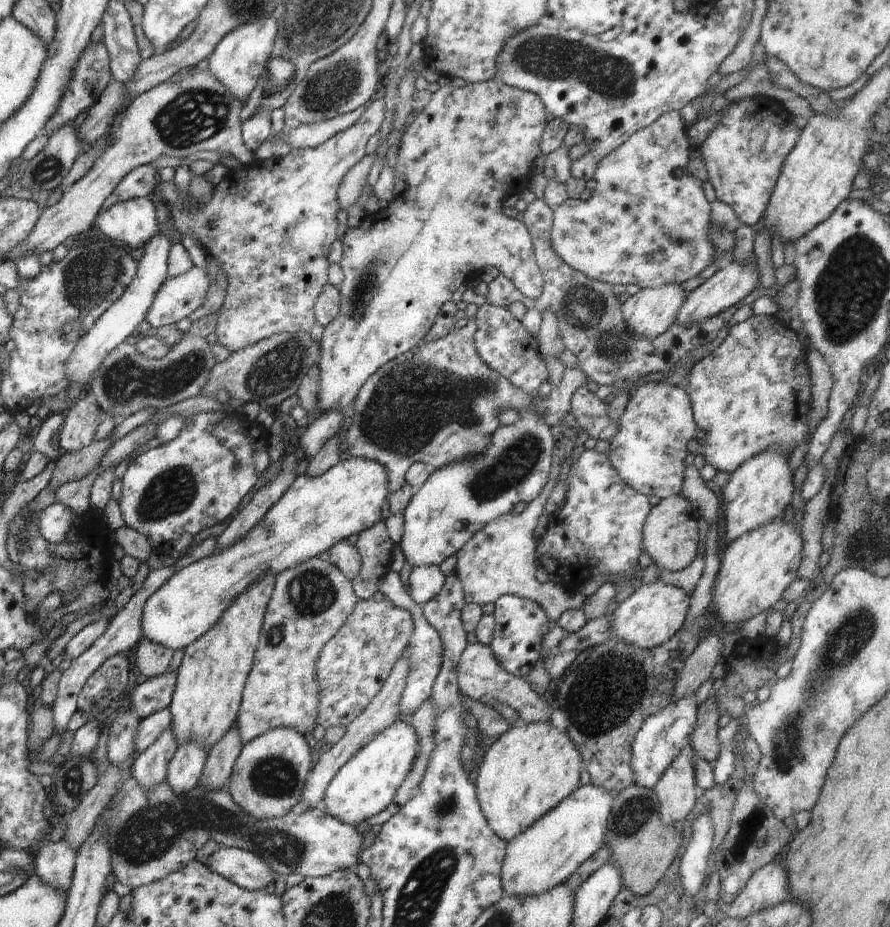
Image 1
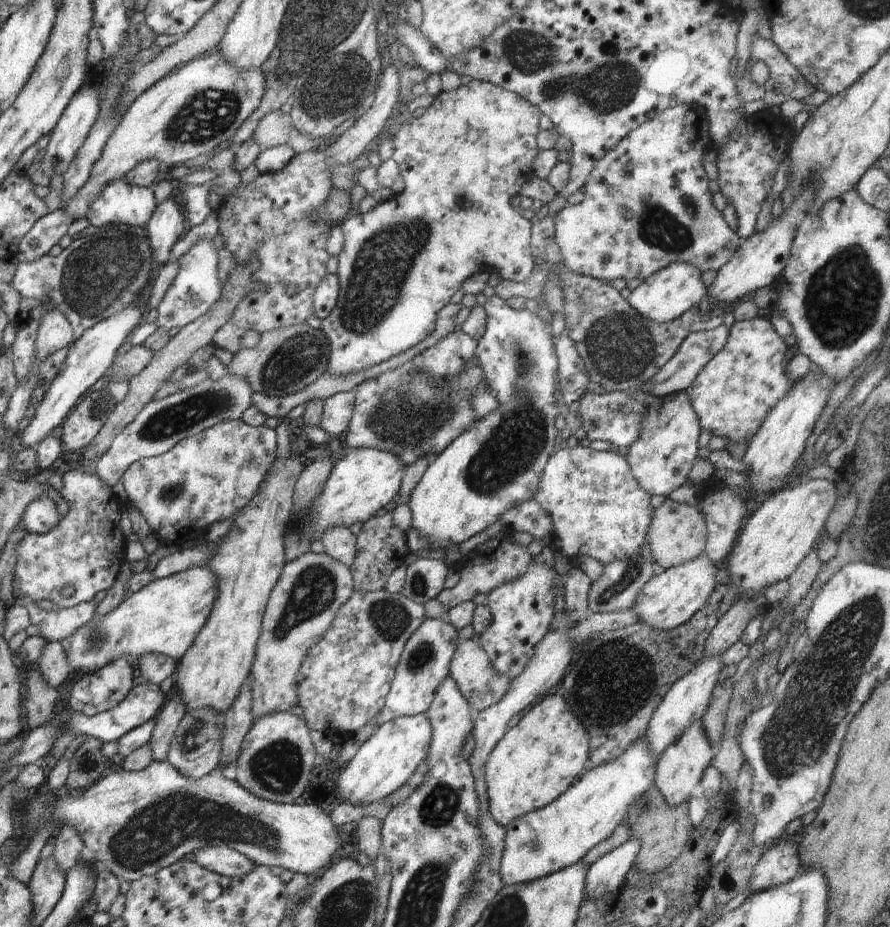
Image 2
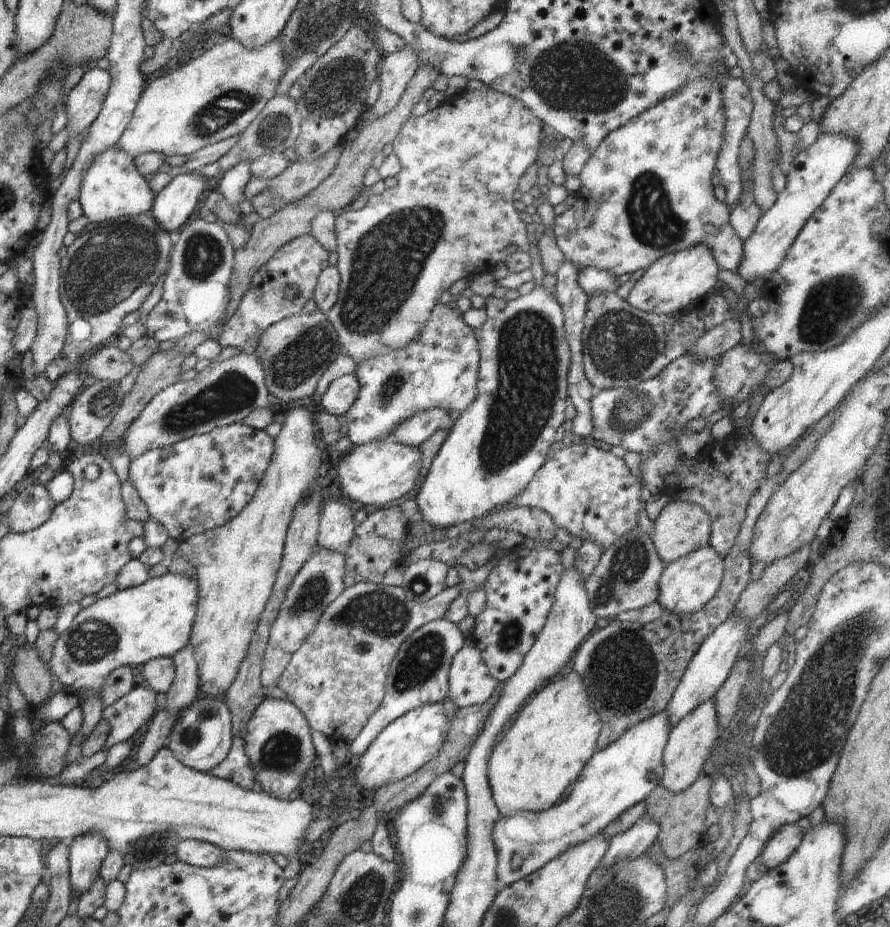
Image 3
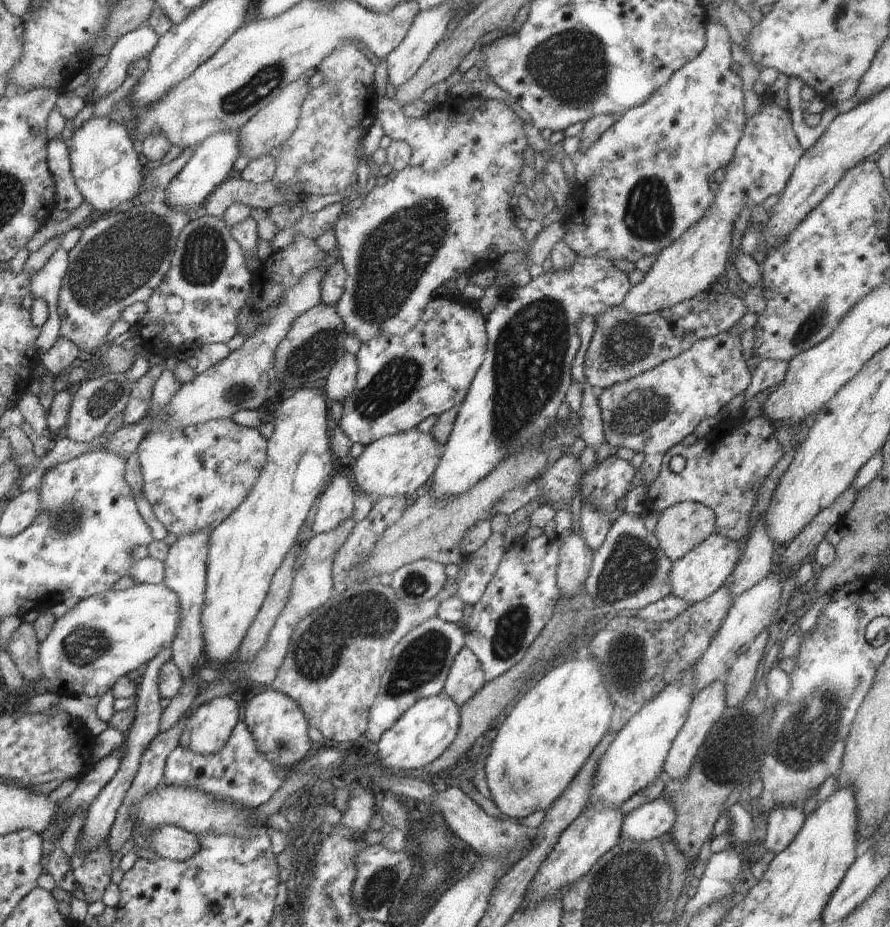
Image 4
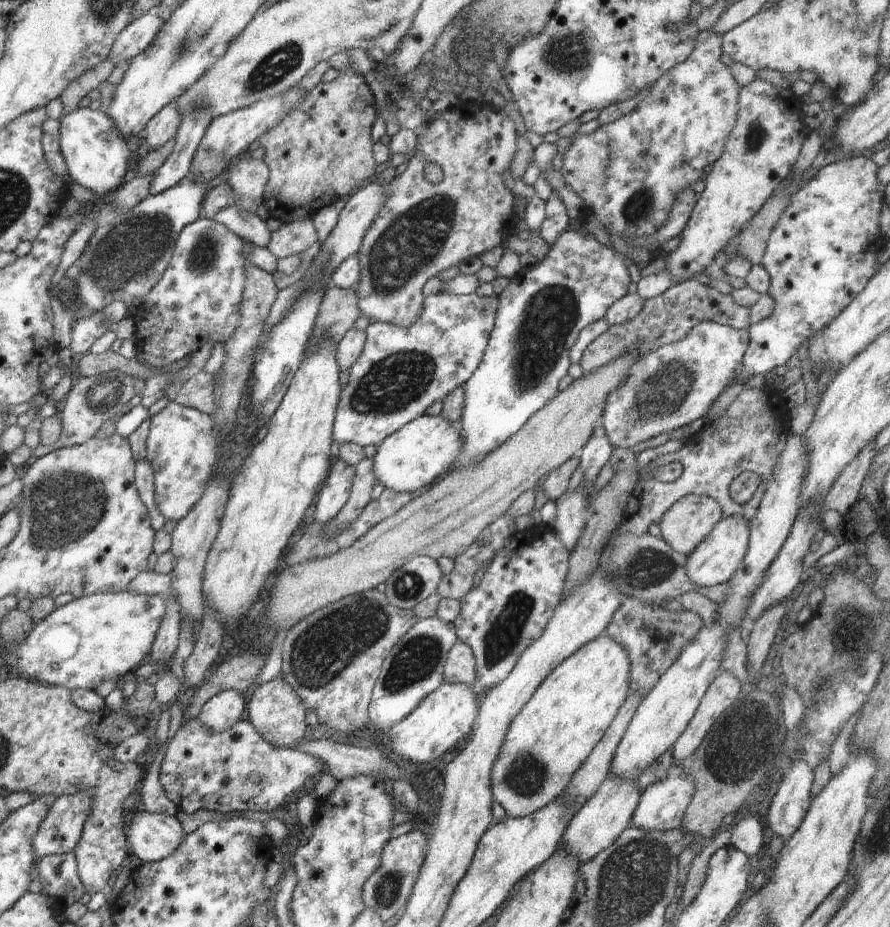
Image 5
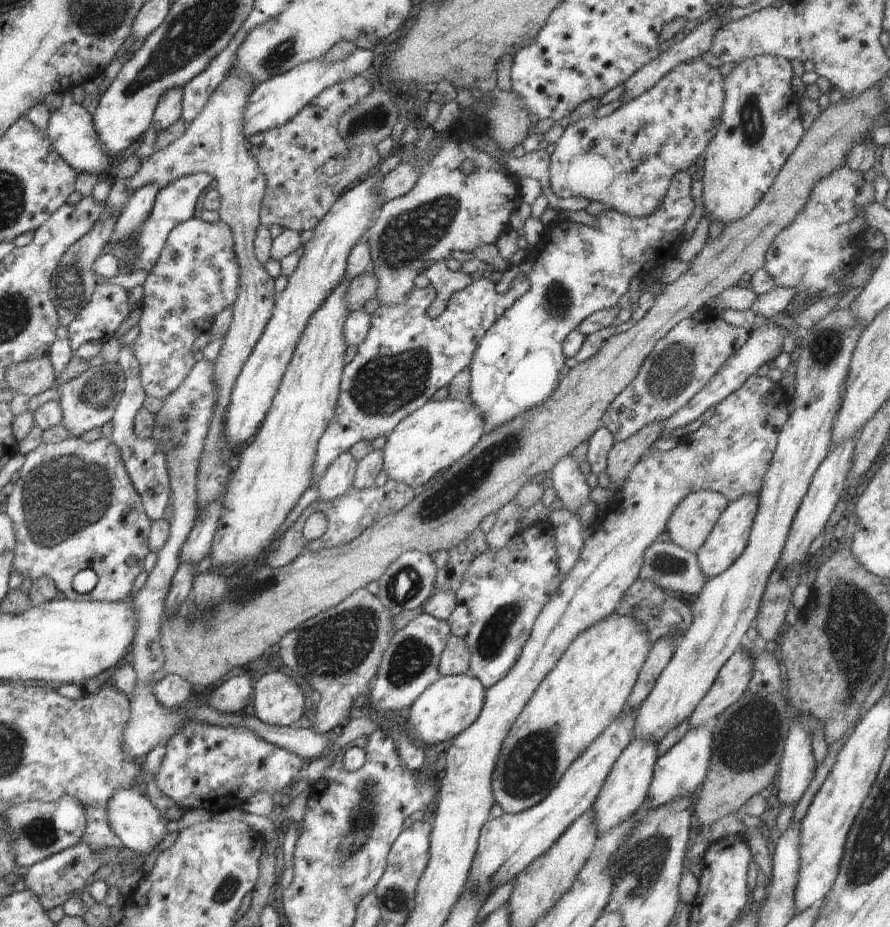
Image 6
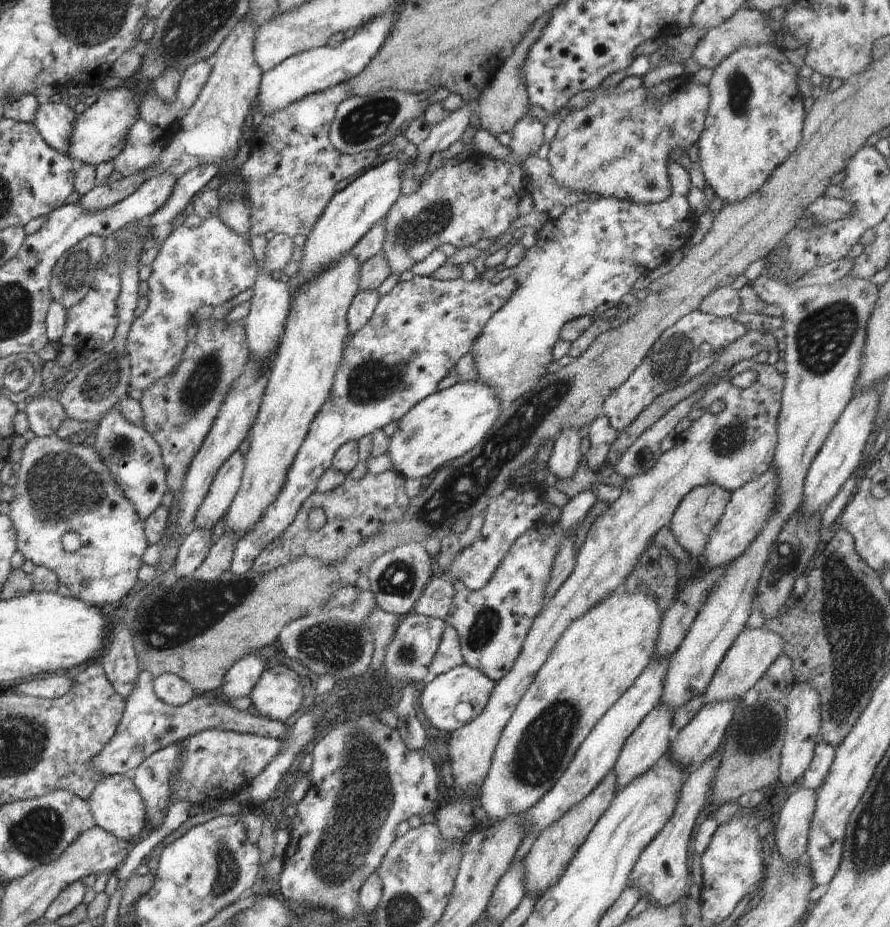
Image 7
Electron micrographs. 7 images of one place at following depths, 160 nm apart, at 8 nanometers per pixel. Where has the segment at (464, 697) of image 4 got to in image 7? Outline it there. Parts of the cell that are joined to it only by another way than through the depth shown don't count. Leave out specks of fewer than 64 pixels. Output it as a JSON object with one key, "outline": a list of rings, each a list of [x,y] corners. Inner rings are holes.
{"outline":[[[446,625],[443,629],[440,644],[429,666],[430,676],[434,678],[465,664],[461,653],[459,634],[450,625]]]}

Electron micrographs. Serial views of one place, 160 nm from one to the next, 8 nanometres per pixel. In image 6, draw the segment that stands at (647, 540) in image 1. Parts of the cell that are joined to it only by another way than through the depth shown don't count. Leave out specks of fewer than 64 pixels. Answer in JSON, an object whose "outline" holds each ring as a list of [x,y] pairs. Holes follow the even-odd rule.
{"outline":[[[702,489],[687,494],[668,519],[670,540],[696,554],[728,505],[726,497],[716,491]]]}

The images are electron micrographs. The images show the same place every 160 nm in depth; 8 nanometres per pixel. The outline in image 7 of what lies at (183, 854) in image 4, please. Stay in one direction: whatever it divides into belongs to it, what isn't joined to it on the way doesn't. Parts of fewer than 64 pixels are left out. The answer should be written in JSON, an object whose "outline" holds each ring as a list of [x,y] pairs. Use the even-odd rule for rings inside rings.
{"outline":[[[131,775],[101,776],[95,781],[94,788],[86,802],[90,805],[95,823],[108,834],[125,840],[131,846],[140,842],[140,834],[147,825],[147,816],[142,797]]]}

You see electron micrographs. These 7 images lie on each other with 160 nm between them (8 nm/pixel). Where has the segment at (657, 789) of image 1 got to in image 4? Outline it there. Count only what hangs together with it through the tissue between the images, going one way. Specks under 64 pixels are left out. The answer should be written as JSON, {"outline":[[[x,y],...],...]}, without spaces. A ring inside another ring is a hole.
{"outline":[[[724,679],[709,684],[694,696],[690,710],[688,711],[688,716],[686,717],[686,722],[682,725],[680,732],[673,740],[663,766],[664,772],[666,772],[670,779],[686,780],[690,769],[692,768],[694,757],[698,754],[698,749],[701,747],[704,739],[708,736],[714,723],[722,718],[722,715],[727,708]]]}

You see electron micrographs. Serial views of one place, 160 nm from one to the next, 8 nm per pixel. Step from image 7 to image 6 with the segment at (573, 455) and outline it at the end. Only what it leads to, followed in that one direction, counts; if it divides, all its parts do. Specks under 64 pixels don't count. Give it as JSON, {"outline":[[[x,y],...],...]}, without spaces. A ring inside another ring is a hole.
{"outline":[[[570,454],[563,456],[550,471],[557,498],[563,504],[562,509],[577,515],[580,506],[590,501],[588,496],[591,491],[578,464]]]}

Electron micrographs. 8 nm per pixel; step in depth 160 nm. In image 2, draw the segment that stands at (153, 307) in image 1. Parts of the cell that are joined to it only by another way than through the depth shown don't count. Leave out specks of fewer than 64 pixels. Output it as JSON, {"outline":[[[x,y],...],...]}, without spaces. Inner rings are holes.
{"outline":[[[201,240],[178,260],[179,271],[171,282],[170,288],[164,293],[156,310],[158,317],[155,324],[158,329],[170,330],[182,328],[194,319],[201,317],[220,298],[221,286],[217,276],[218,250],[212,240]]]}

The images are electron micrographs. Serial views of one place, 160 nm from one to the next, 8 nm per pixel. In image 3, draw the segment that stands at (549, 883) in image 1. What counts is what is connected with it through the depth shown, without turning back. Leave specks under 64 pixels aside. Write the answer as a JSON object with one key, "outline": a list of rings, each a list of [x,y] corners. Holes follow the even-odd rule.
{"outline":[[[665,710],[662,713],[655,714],[651,716],[649,719],[645,721],[640,721],[638,724],[630,727],[630,730],[627,730],[616,742],[613,742],[610,746],[603,748],[601,751],[596,750],[596,752],[592,755],[592,758],[584,765],[578,780],[575,780],[574,788],[572,788],[572,792],[570,795],[563,801],[558,801],[554,806],[551,806],[548,810],[542,812],[517,812],[512,815],[502,817],[497,820],[493,828],[493,837],[494,844],[497,848],[497,877],[500,881],[501,886],[511,885],[514,882],[518,882],[521,878],[524,878],[526,875],[532,874],[537,870],[540,870],[547,862],[558,858],[562,853],[565,853],[571,847],[576,845],[585,843],[587,840],[590,840],[594,835],[598,833],[602,833],[603,830],[613,821],[620,816],[623,812],[626,812],[629,808],[632,808],[634,805],[638,803],[642,803],[646,800],[646,797],[658,786],[661,784],[662,775],[664,772],[663,769],[663,752],[665,746],[668,742],[669,732],[671,731],[671,726],[669,723],[669,719],[667,718],[667,714]]]}

